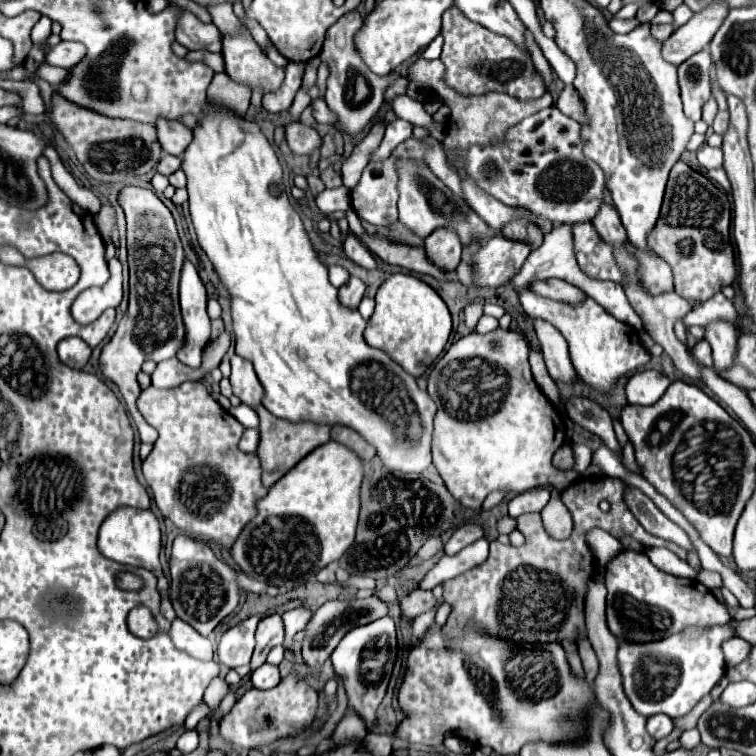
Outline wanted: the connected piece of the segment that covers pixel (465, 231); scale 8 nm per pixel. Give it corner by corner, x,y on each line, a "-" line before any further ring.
400,162
398,164
398,172
400,172
400,184
398,184
398,192
400,192
400,200
398,200
398,210
400,210
400,222
412,230
416,236
426,238
430,236
436,228
454,228
456,234
460,236
462,246
484,246
490,238
494,238
496,234
492,232
492,228
460,198
456,196
450,188
444,186
442,180
438,180
428,168
418,166
416,162

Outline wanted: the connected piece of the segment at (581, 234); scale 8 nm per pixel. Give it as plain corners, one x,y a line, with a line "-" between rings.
576,222
572,228
580,270
596,280
612,280
616,284
622,284
624,272
616,264
612,244
600,238
592,222

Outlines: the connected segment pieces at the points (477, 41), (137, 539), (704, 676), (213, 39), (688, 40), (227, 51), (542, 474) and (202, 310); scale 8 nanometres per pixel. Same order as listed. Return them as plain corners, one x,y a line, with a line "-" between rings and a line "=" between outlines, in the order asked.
448,8
442,16
442,34
444,34
444,48
442,48
442,62
446,66
444,70
444,82
454,88
462,96
478,96
484,92
508,92
510,96
518,100
532,100
540,98
546,90
540,80
540,76
534,72
534,66
530,58
518,50
506,36
494,34
486,30
484,26
468,20
458,8
=
132,506
116,508
110,516
106,516
106,520
100,526
98,550
114,562
128,564
128,566
142,566
142,568
154,572
158,578
158,588
160,588
158,592
162,596
162,614
170,622
176,618
174,608
168,600
168,580
160,568
160,558
158,558
160,556
160,524
158,524
158,518
154,516
152,510
138,510
=
728,620
722,626
710,628
690,626
678,634
656,642
622,640
618,646
622,686
634,710
646,718
660,712
668,714
670,718
688,714
696,706
696,702
718,684
718,680
726,672
722,642
736,636
732,622
734,620
=
168,4
170,8
178,8
180,20
176,24
176,40
186,46
188,50
208,50
220,52
222,50
222,34
214,24
200,22
190,10
180,8
176,4
=
724,2
712,4
706,10
694,14
690,22
676,28
672,36
662,44
664,60
680,66
692,54
704,50
712,40
712,36
716,34
716,28
720,28
726,14
728,14
728,6
=
244,28
242,36
224,36
222,56
226,62
226,74
236,82
244,82
250,88
260,86
264,92
276,90
282,84
284,70
274,66
262,54
248,28
=
496,328
488,334
470,332
450,346
450,350
436,362
428,376
428,394
438,406
434,418
434,440
432,456
434,466
444,478
450,492
460,492
460,504
482,506
484,498
496,490
504,488
512,494
520,494
532,488
552,486
556,490
568,488
578,474
560,472
552,466
552,456
556,448
566,442
566,426
556,406
540,392
532,378
528,364
528,344
524,336
516,330
=
190,260
184,264
180,280
180,306
186,328
184,344
178,352
178,360
196,369
202,360
202,350
210,342
210,318
206,314
206,288

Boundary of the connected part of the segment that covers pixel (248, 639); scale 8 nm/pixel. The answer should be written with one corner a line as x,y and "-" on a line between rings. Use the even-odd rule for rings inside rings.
260,616
246,618
222,634
218,644
218,658
222,664
226,664
228,668
250,664
250,656
254,650
254,630
258,620

